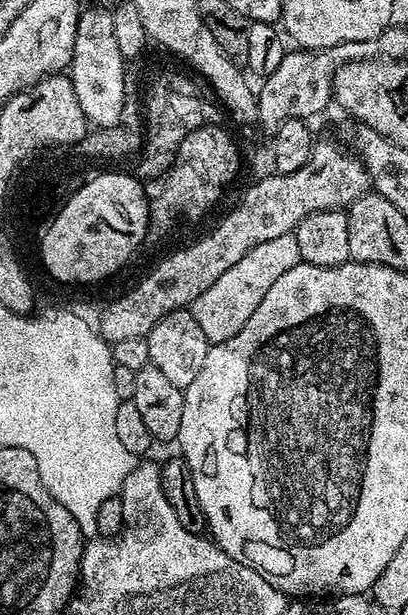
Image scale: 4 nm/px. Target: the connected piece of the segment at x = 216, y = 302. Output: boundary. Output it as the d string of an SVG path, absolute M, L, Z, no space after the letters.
M295 233L286 236L274 236L274 240L266 240L266 244L258 244L258 248L250 248L234 268L222 272L202 296L193 300L190 307L194 320L198 320L202 332L206 332L206 340L210 344L225 342L230 340L230 336L237 334L254 316L254 308L262 304L262 296L270 292L270 284L278 280L285 272L290 272L290 268L299 266L301 263L298 252L298 240Z

